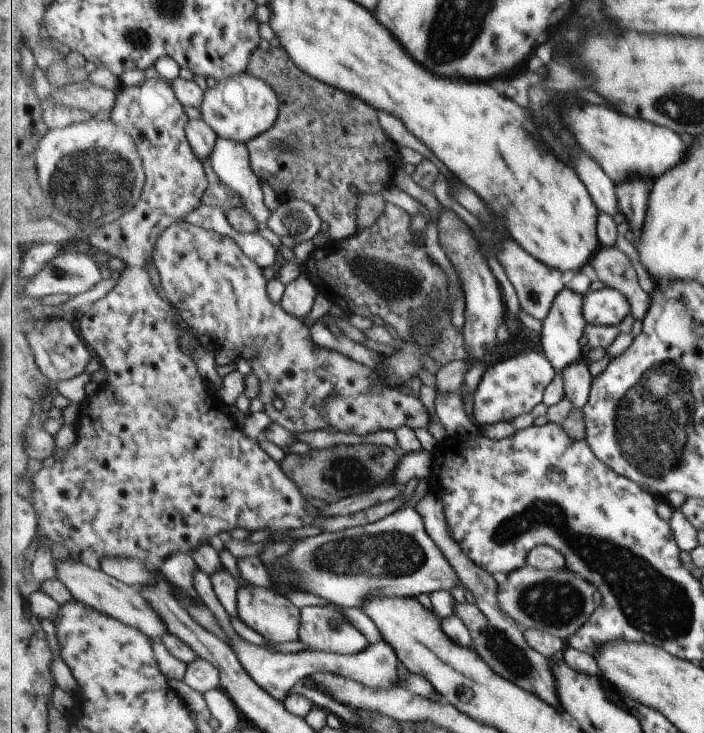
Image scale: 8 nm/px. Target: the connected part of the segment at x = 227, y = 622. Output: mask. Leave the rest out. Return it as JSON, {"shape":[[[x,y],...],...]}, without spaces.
{"shape":[[[197,570],[197,574],[195,574],[195,588],[199,592],[199,598],[212,610],[215,618],[219,620],[221,628],[227,634],[227,638],[231,642],[230,645],[235,651],[235,654],[239,656],[239,660],[245,667],[245,670],[261,685],[261,688],[264,688],[271,696],[277,698],[277,700],[283,701],[286,699],[287,694],[291,692],[291,688],[297,686],[297,682],[301,682],[303,678],[307,678],[318,672],[347,676],[347,678],[359,680],[359,682],[363,682],[365,686],[371,686],[371,688],[391,688],[393,686],[393,678],[397,678],[397,668],[399,668],[400,662],[399,657],[397,656],[397,652],[393,650],[393,646],[383,640],[372,644],[369,648],[365,648],[363,652],[355,655],[335,654],[335,652],[331,651],[311,649],[299,653],[287,654],[273,652],[265,647],[257,646],[252,642],[247,642],[243,636],[237,634],[237,630],[235,630],[235,626],[231,622],[231,615],[225,610],[223,604],[221,604],[209,574],[205,574],[203,570]]]}

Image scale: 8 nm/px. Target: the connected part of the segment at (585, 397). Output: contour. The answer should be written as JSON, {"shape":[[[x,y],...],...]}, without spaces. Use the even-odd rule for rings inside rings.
{"shape":[[[573,362],[563,370],[565,392],[574,408],[584,408],[589,402],[593,374],[585,362]]]}

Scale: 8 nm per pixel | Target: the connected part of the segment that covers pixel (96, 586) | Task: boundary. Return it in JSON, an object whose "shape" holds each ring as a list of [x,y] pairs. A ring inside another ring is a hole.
{"shape":[[[71,558],[65,562],[57,561],[55,564],[57,568],[56,578],[69,588],[69,592],[79,602],[93,606],[99,612],[105,612],[105,614],[129,624],[129,626],[139,628],[151,640],[161,641],[163,636],[168,633],[168,626],[165,626],[165,622],[161,622],[163,618],[161,618],[160,614],[157,614],[156,610],[153,610],[153,606],[149,602],[145,602],[140,588],[129,586],[125,582],[109,576],[102,569],[94,570],[83,564],[83,562],[75,562]]]}

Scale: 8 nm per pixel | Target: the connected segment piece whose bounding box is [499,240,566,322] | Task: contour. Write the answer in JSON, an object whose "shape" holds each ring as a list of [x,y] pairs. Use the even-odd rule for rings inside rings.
{"shape":[[[509,240],[509,242],[501,244],[499,260],[501,260],[503,268],[507,270],[511,282],[515,285],[522,310],[524,310],[526,314],[543,322],[549,316],[557,295],[566,288],[565,280],[563,280],[563,272],[557,270],[557,268],[547,266],[545,262],[541,262],[541,260],[537,260],[537,258],[533,258],[533,256],[531,256],[529,252],[525,252],[515,240]]]}

